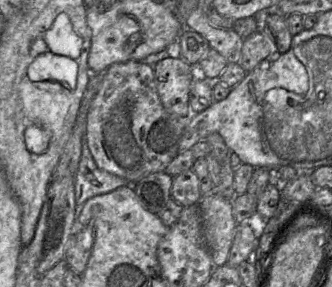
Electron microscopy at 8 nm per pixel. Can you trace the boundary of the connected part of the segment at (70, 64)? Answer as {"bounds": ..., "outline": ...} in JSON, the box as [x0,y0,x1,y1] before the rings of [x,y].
{"bounds":[27,52,78,90],"outline":[[[46,52],[37,56],[27,67],[32,82],[56,81],[73,90],[77,82],[78,65],[74,59]]]}

